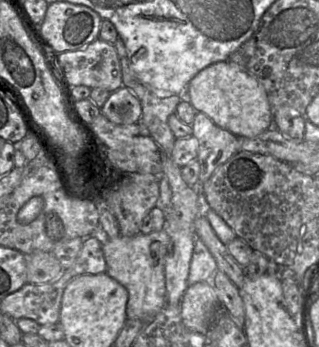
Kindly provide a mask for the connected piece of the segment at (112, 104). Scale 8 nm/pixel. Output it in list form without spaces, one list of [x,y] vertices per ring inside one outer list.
[[[125,86],[111,92],[100,110],[109,121],[119,125],[138,123],[142,116],[139,99]]]

